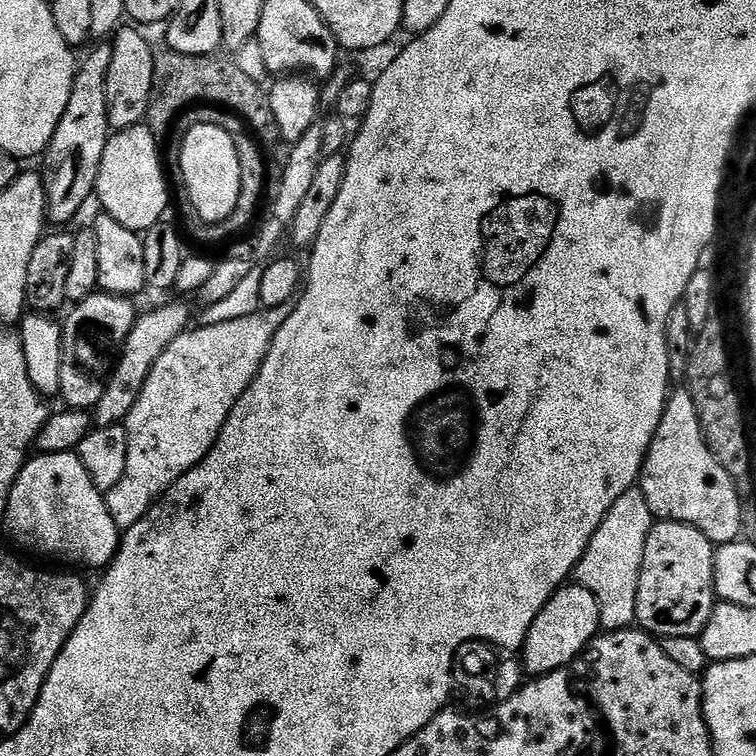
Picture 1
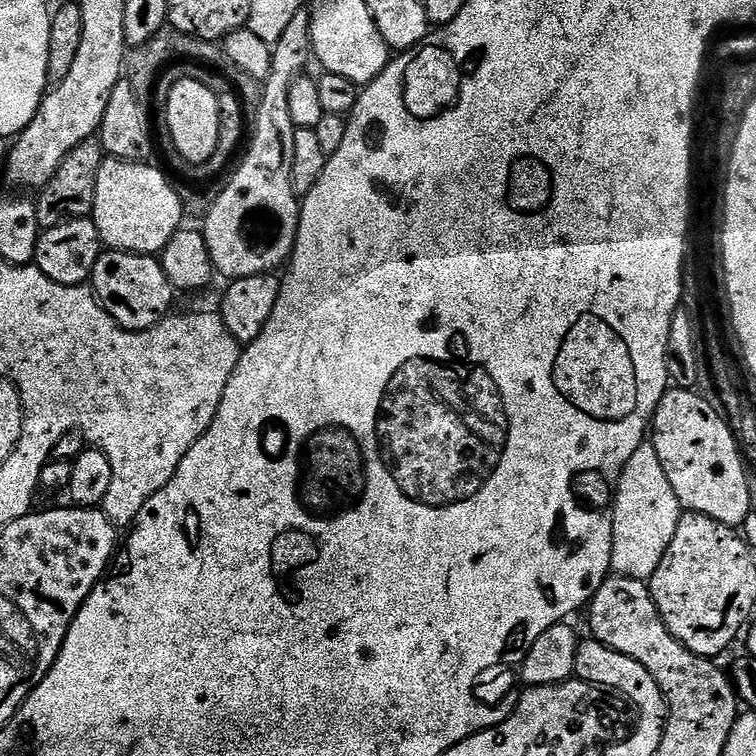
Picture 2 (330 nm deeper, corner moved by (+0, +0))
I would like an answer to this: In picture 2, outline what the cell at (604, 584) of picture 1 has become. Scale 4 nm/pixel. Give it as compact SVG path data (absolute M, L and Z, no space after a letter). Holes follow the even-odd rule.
M645 442L634 450L634 458L626 462L620 480L616 484L612 501L612 572L617 576L651 581L652 575L668 555L670 542L678 530L682 509L662 462L658 462L658 450Z

